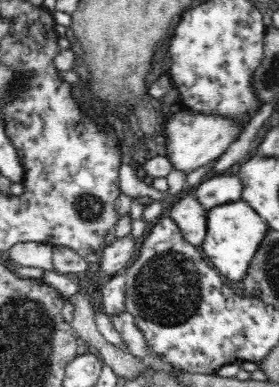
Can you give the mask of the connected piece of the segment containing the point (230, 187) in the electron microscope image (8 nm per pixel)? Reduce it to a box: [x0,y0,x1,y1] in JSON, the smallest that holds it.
[190,173,243,212]

